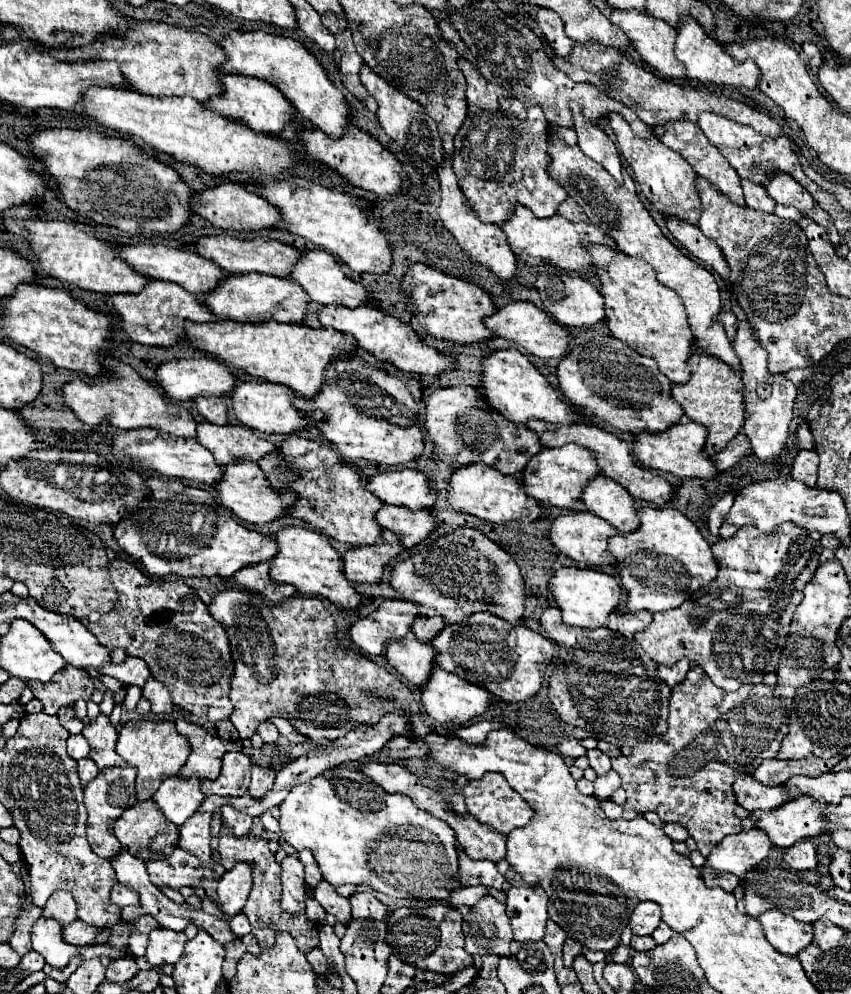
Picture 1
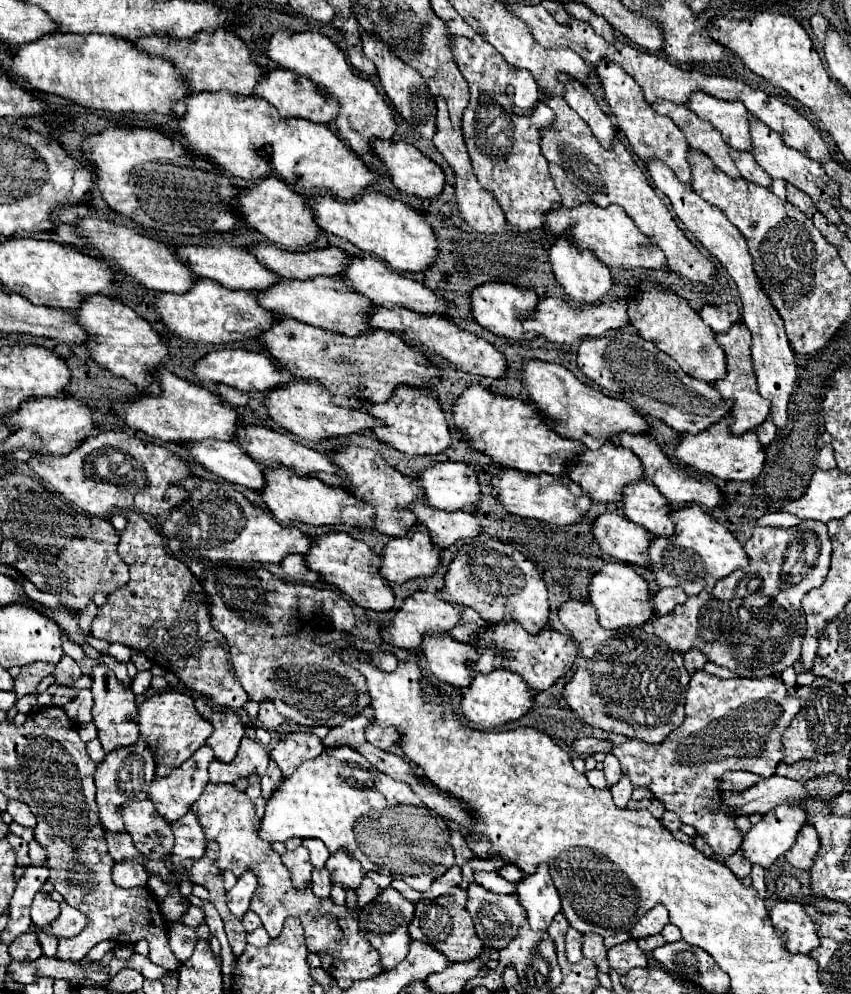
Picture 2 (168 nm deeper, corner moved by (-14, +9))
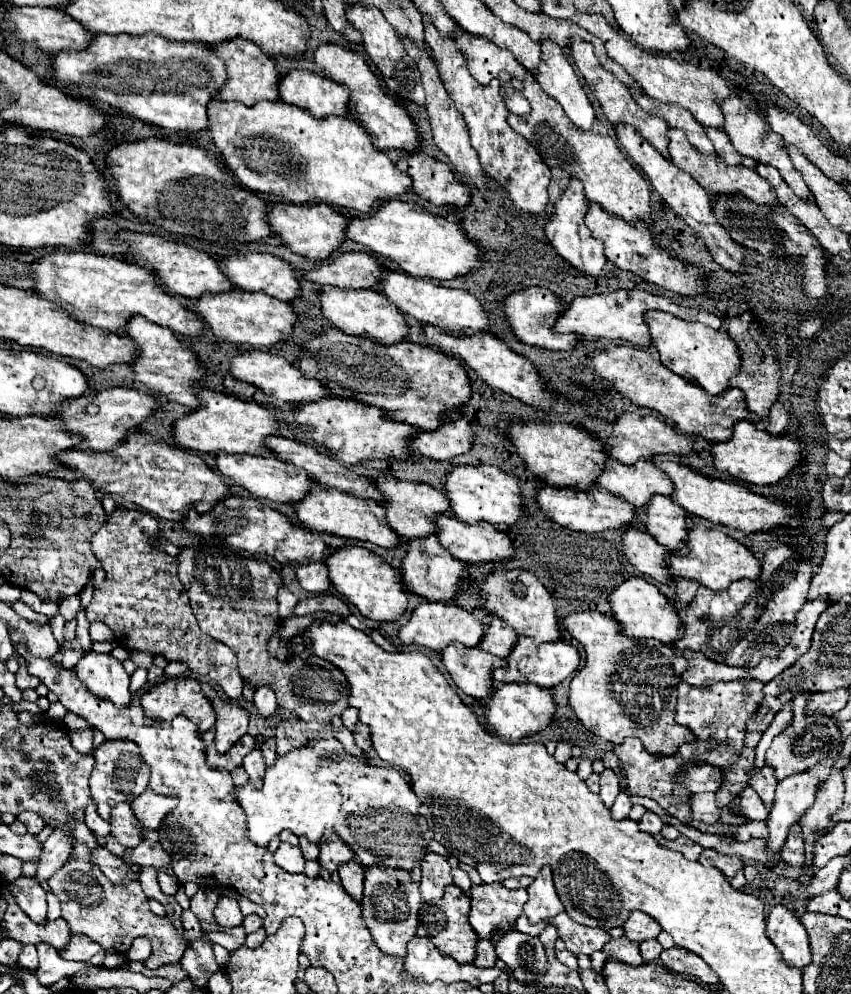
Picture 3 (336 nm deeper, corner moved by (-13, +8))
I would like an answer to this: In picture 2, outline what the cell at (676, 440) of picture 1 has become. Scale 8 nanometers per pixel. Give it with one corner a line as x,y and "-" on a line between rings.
726,416
718,424
710,426
708,430
700,432
700,434
684,434
684,438
680,440
680,444
676,448
676,456
684,464
694,466
702,472
708,472
720,480
746,482
746,480
758,478
764,468
764,460
766,460
764,446
760,446
754,430
750,430
742,436
736,436
730,432
730,424
732,424
732,418

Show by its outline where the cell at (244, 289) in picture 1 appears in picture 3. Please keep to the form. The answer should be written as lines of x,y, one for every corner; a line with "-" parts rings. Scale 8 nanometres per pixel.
325,287
319,291
319,303
321,303
321,313
325,319
345,331
347,335
355,337
367,337
375,339
383,345
391,345
397,341
403,341
407,335
407,321
403,313
397,311
397,307
391,307
383,295
379,295
373,289
341,289
341,287

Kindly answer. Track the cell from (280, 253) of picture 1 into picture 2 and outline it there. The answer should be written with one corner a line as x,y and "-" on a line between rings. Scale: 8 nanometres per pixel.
254,244
254,256
266,268
284,280
308,280
312,276
340,276
348,264
348,254
340,248
324,248
314,252
286,252
270,244

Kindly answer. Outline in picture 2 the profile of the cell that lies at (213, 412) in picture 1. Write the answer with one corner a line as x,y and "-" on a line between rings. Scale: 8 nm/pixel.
220,384
220,386
218,386
218,394
220,394
220,398
222,398
224,402
228,402
228,404
234,406
234,408
248,404
248,392
236,390
236,388
232,388
232,386

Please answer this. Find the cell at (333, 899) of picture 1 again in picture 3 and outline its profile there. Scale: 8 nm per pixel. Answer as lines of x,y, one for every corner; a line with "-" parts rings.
327,831
327,843
321,843
319,847
321,847
319,863
329,873
337,873
339,865
343,865
343,863
353,859
353,853
349,851
349,847
341,839
335,839
335,835
331,835
329,831

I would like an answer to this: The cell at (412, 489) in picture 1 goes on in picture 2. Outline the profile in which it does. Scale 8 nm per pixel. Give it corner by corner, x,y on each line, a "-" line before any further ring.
438,462
420,476
426,504
446,512
458,512
478,506
482,492
478,470
464,462

